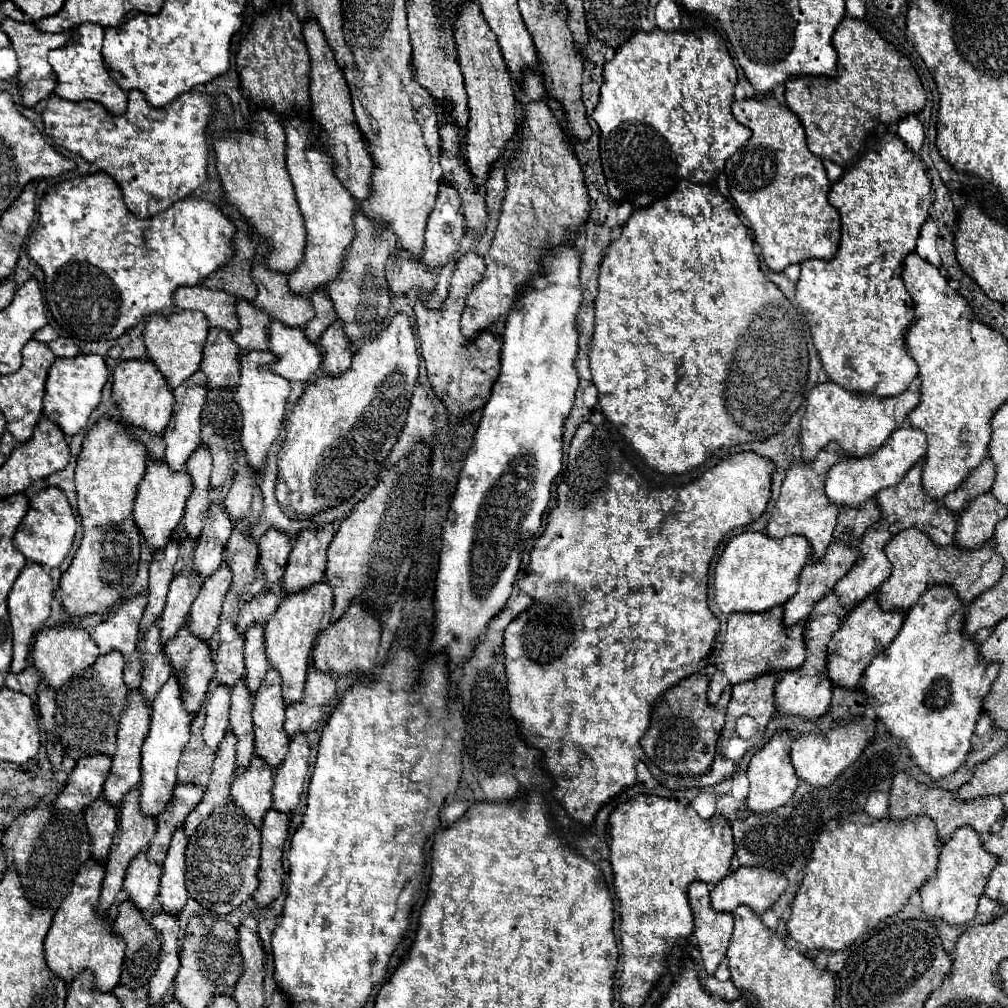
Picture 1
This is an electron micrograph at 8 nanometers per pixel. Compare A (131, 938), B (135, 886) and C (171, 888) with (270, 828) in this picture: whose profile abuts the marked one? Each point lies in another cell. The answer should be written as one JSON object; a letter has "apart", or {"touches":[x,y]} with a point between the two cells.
{"A":"apart","B":"apart","C":"apart"}

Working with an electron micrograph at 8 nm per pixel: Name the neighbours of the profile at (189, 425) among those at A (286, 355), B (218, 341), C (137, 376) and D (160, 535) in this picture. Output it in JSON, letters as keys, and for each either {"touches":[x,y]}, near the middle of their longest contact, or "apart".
{"A":"apart","B":{"touches":[205,378]},"C":{"touches":[171,412]},"D":{"touches":[169,469]}}

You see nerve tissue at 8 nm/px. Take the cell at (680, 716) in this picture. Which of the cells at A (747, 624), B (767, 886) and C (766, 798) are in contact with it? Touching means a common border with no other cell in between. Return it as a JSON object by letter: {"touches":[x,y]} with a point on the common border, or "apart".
{"A":{"touches":[719,697]},"B":"apart","C":"apart"}

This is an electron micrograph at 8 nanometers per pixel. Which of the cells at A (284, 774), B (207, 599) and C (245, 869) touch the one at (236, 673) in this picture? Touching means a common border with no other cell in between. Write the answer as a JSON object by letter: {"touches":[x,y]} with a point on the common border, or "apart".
{"A":"apart","B":{"touches":[216,629]},"C":"apart"}

